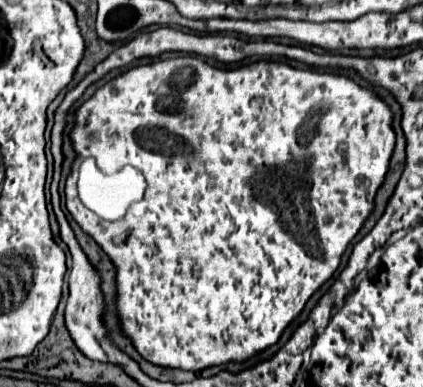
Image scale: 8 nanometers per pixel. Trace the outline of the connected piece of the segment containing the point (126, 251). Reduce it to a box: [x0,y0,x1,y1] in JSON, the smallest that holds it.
[66,56,396,370]

